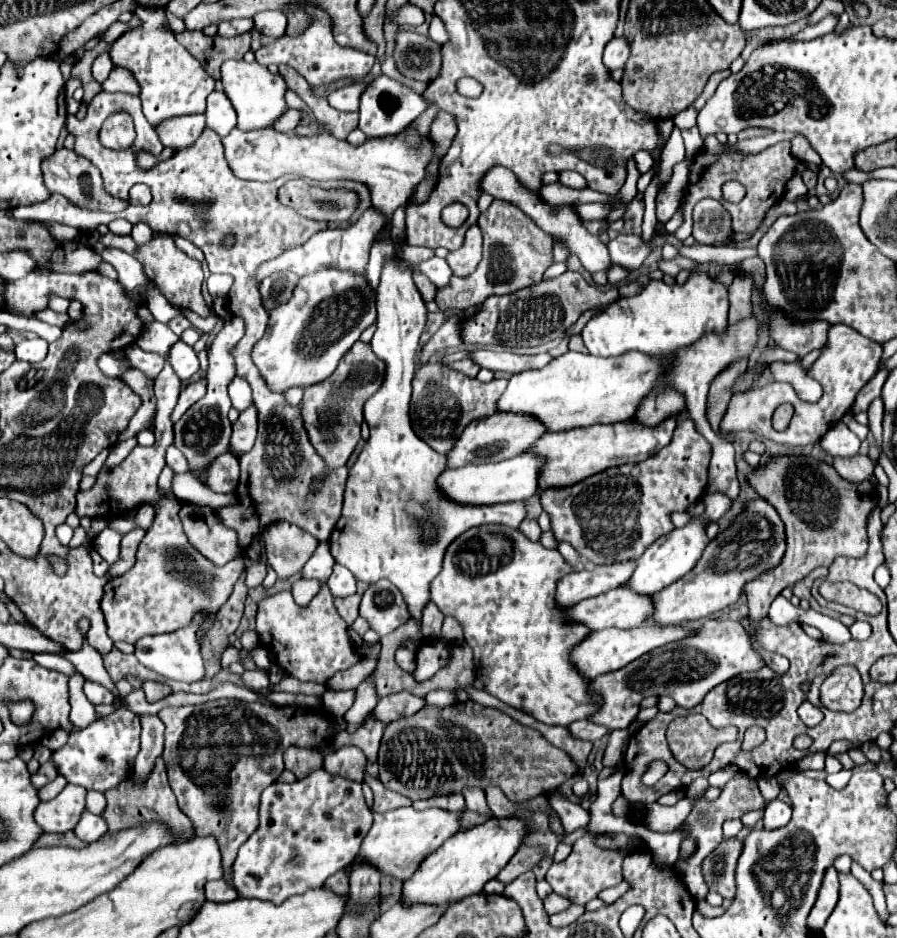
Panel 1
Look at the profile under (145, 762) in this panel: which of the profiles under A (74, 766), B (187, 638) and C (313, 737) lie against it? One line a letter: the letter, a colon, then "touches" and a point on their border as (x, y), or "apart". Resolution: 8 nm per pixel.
A: touches (140, 744)
B: apart
C: touches (163, 733)

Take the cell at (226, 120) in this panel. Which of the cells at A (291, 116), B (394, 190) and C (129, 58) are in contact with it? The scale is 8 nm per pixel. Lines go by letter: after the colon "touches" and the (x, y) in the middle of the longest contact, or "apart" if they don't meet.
A: apart
B: touches (228, 133)
C: touches (206, 98)

